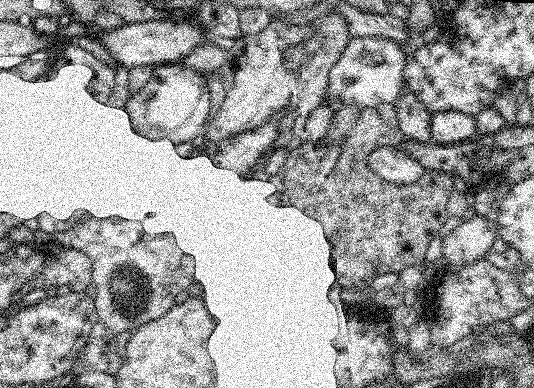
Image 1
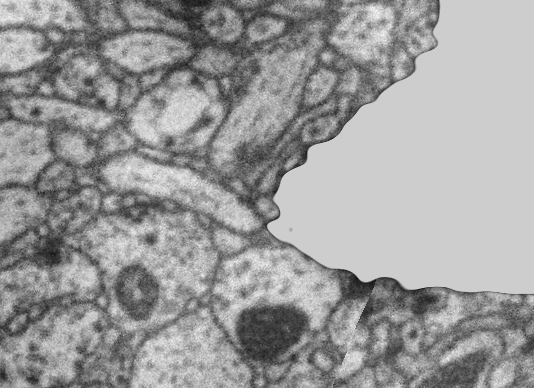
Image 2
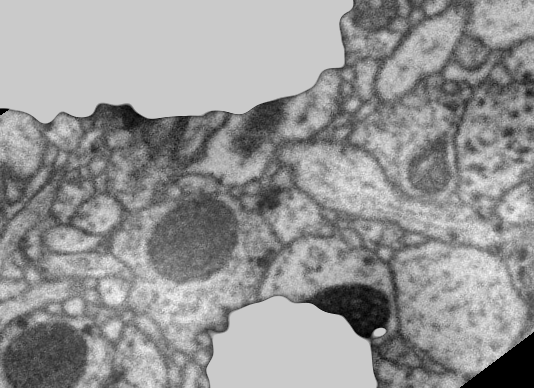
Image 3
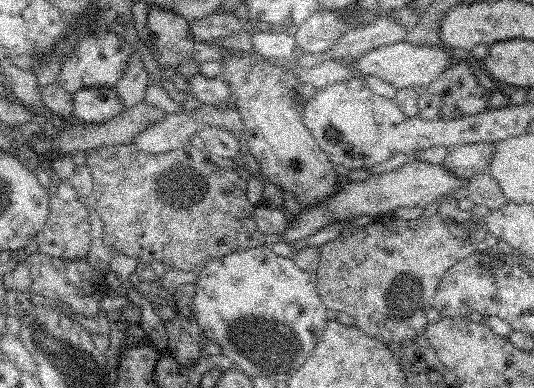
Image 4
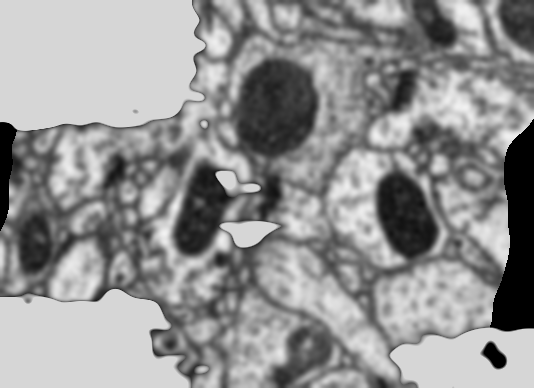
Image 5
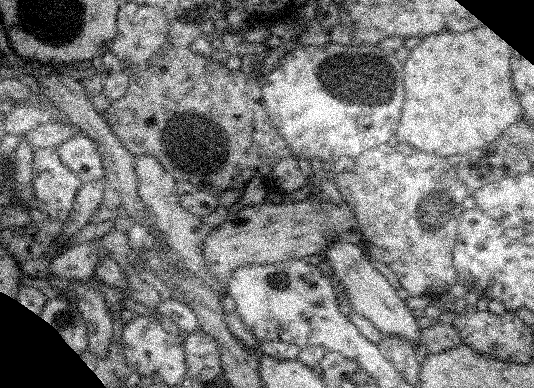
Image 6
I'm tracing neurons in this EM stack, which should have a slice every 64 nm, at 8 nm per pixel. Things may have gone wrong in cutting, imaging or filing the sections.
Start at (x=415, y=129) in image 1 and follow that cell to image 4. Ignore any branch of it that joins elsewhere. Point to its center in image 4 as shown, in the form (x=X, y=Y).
(x=132, y=90)

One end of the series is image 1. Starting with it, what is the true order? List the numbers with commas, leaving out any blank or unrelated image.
1, 2, 4, 6, 3, 5

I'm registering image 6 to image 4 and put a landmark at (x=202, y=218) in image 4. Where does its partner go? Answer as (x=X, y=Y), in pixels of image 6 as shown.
(x=231, y=134)

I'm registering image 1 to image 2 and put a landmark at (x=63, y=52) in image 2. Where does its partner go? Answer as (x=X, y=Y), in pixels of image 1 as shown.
(x=55, y=44)

